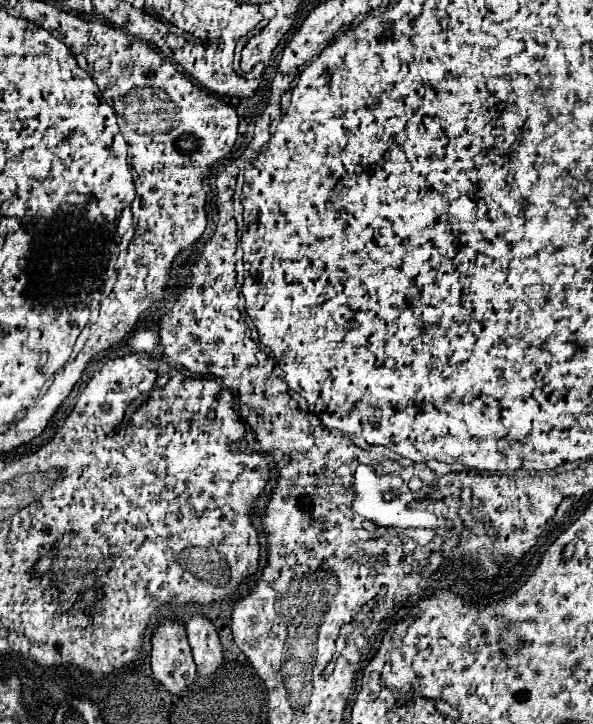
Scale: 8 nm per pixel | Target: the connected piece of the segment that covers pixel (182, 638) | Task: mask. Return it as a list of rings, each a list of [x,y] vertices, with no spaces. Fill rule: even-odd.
[[[164,620],[154,630],[150,664],[156,680],[174,696],[184,694],[188,684],[196,682],[196,664],[192,660],[184,624]]]

